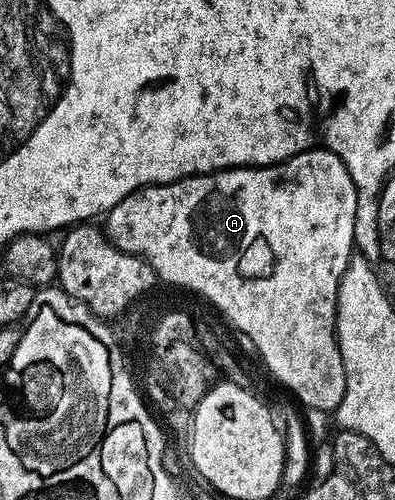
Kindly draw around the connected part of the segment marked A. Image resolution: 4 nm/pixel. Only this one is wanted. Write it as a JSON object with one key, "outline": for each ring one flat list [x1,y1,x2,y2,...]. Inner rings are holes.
{"outline":[[316,146,308,152,290,156,280,164,269,164,266,168,225,168,222,172,206,172,203,176,174,180,172,184,150,184,147,188,139,188,106,213,105,235,121,251,146,260,162,283,164,280,167,284,176,284,179,288,188,288,204,296,237,331,244,332,255,343,264,366,292,392,290,395,304,409,316,408,319,412,331,414,338,408,345,394,345,362,341,362,341,350,335,337,335,311,341,278,356,251,353,222,358,214,359,191,355,189,345,162,341,162,341,158,337,158,337,154,328,148]]}

